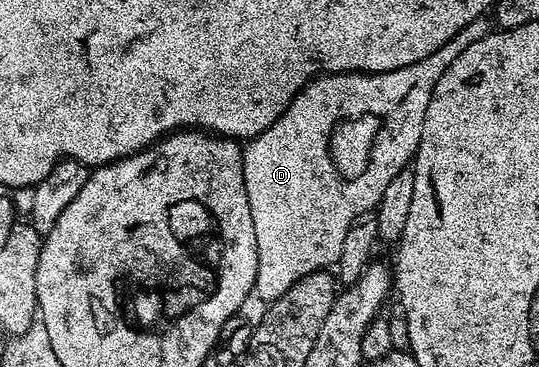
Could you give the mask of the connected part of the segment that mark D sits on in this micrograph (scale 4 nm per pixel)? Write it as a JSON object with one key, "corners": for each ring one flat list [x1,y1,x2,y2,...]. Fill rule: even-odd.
{"corners":[[487,16,474,19,474,23,470,23,458,35,454,35,454,39,442,43,442,47,438,47,434,55,426,55,426,59,418,59,418,63,410,63,410,67,398,67,398,71,386,71,385,73,321,72,319,77,313,77,308,84,298,90,292,102,286,107,286,111,282,111,282,115,269,129,251,138,243,146,246,199,250,199,250,215,254,219,254,239,258,239,258,275,254,290,257,298,260,296,264,303,276,301,282,295,286,295,286,291,290,291,290,287,298,279,311,273,331,270,339,262,342,255,342,243,346,240,346,231,350,231,350,223,354,223,358,215,373,212,376,204,382,199,382,191,386,191,386,186,390,184,390,179,394,179,398,171,409,168,410,162,415,158,416,148,422,139,422,123,426,119,426,107,430,107,430,95,434,95,434,87,438,79,442,79,446,67,450,67,450,63,454,63,454,59,458,59,458,55,462,55,462,51,466,51,470,43,482,39,486,34,493,32,493,29,493,22]]}

